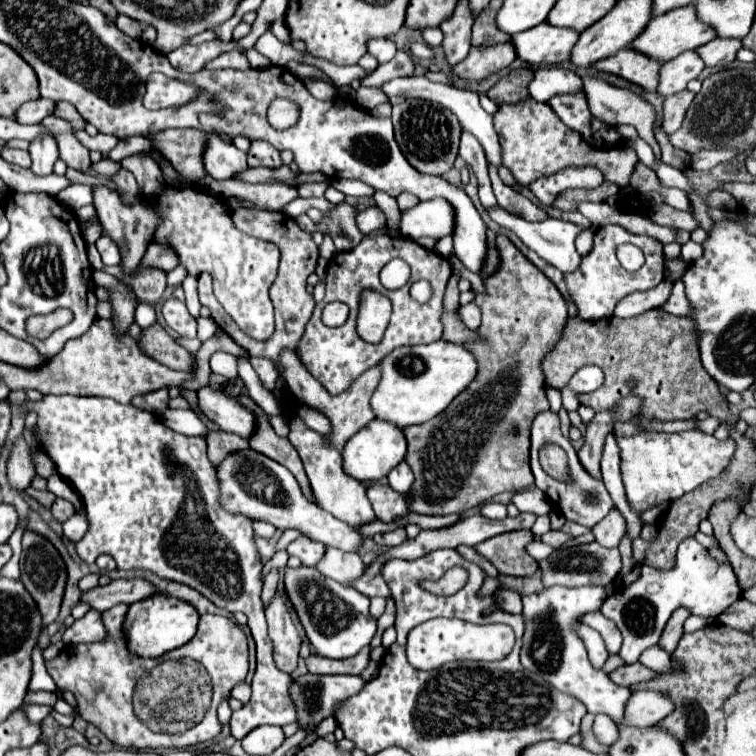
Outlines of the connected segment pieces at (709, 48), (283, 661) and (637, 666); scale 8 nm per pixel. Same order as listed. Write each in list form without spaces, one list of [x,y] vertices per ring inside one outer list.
[[[712,39],[710,43],[696,49],[700,59],[706,63],[706,67],[724,67],[734,61],[736,51],[742,47],[740,41],[732,39]]]
[[[276,595],[274,601],[266,607],[266,621],[268,621],[268,637],[272,639],[274,645],[276,667],[284,673],[292,673],[298,665],[302,637],[282,597]]]
[[[632,663],[632,665],[622,665],[618,669],[614,669],[610,673],[610,679],[616,683],[616,685],[624,685],[624,687],[630,687],[634,683],[640,683],[644,679],[652,679],[656,673],[650,671],[648,667],[644,667],[642,663]]]

